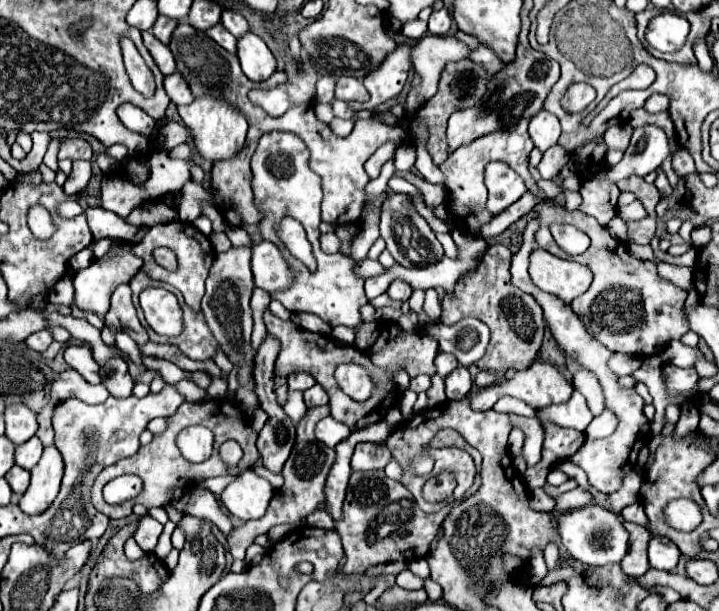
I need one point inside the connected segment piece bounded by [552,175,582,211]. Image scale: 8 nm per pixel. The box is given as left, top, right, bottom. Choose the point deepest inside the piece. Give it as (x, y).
(572, 199)

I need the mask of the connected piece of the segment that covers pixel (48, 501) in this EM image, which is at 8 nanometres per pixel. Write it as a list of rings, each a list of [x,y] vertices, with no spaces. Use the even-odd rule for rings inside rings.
[[[46,447],[42,459],[30,471],[32,481],[28,491],[20,499],[20,509],[28,515],[40,515],[46,511],[58,495],[62,479],[62,455],[56,447]]]

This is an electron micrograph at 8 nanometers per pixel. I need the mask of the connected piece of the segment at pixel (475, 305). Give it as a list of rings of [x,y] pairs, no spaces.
[[[492,245],[476,273],[460,279],[456,283],[454,295],[442,301],[440,319],[444,323],[456,323],[460,321],[460,317],[476,317],[490,327],[490,345],[486,349],[486,355],[476,363],[476,366],[480,370],[494,373],[506,371],[508,367],[518,371],[528,369],[542,345],[546,329],[540,305],[532,299],[532,295],[518,291],[510,283],[510,259],[512,253],[508,247]]]

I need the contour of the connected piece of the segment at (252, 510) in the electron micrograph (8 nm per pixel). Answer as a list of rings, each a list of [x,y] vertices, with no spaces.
[[[246,469],[236,481],[232,481],[220,495],[224,507],[240,521],[260,519],[274,495],[272,485]]]

